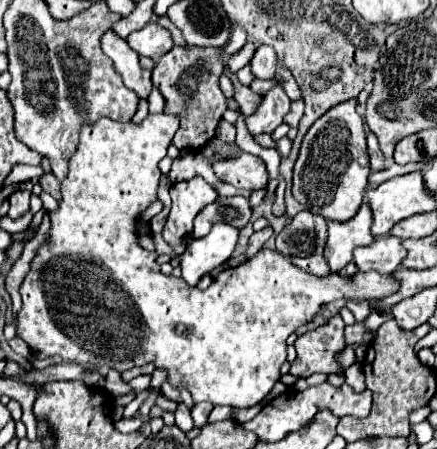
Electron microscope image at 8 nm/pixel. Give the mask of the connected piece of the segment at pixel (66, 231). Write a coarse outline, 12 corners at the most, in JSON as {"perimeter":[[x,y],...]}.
{"perimeter":[[178,116],[84,124],[20,294],[40,360],[250,408],[378,272],[276,250],[206,290],[138,244]]}

